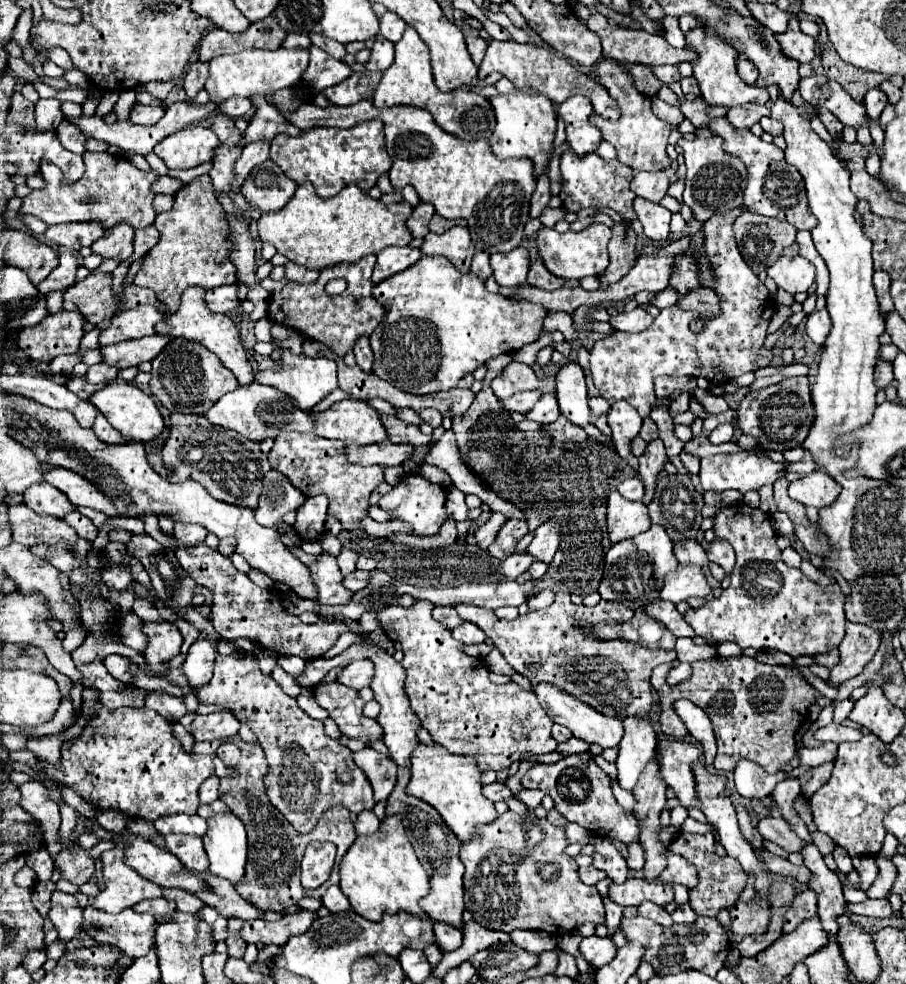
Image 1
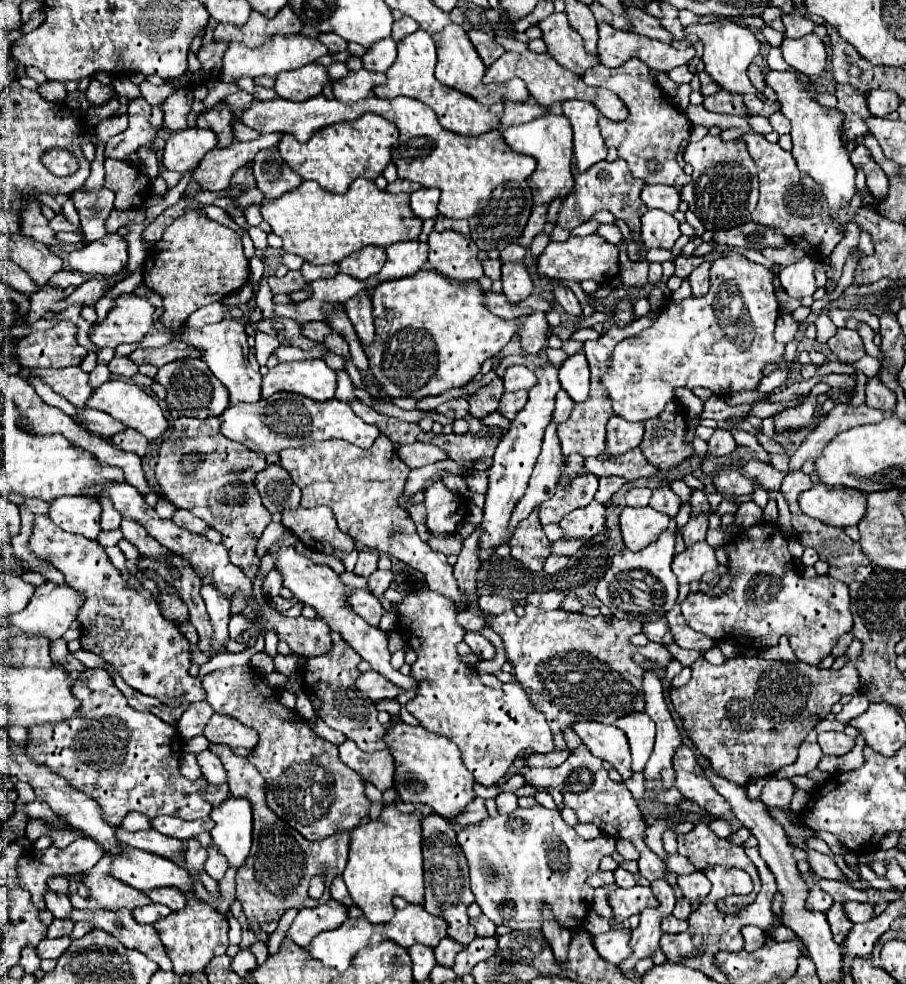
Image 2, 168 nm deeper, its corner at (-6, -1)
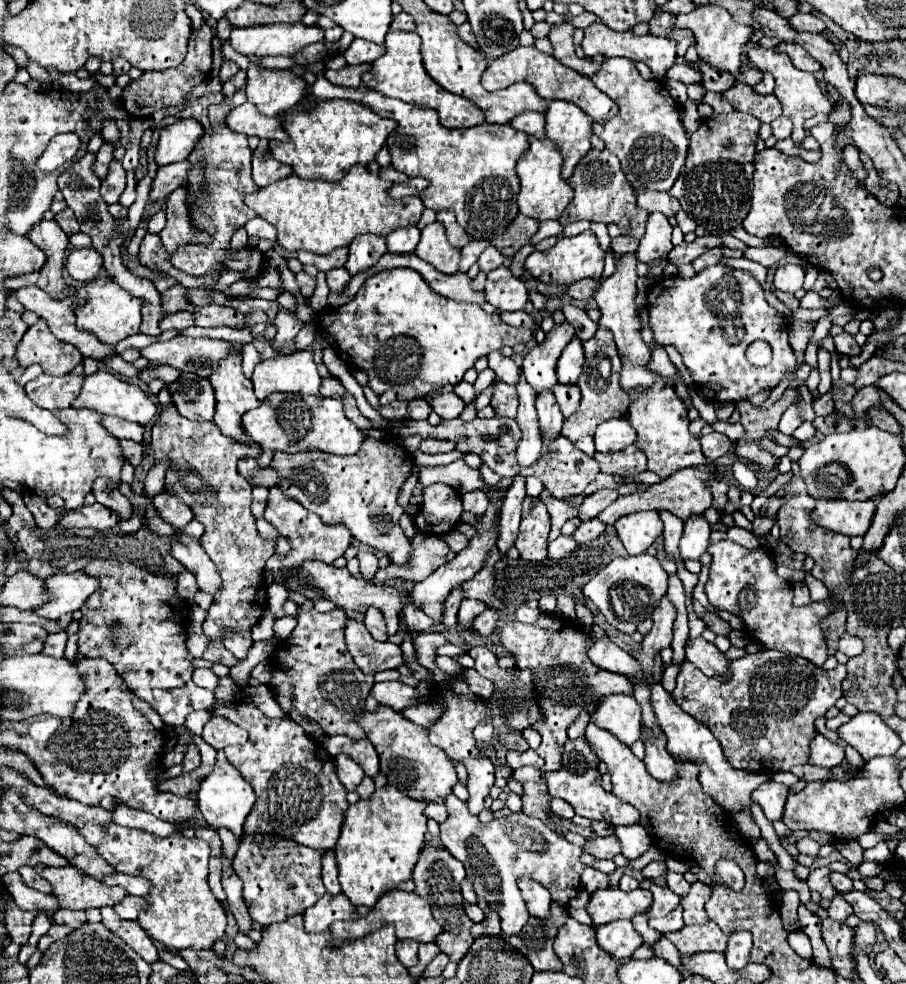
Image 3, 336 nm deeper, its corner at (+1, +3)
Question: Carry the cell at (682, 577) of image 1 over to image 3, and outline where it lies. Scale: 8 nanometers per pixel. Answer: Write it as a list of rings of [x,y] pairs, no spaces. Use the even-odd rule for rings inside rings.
[[[692,516],[690,522],[684,522],[684,534],[680,540],[682,560],[698,560],[710,544],[710,532],[712,528],[704,516]]]

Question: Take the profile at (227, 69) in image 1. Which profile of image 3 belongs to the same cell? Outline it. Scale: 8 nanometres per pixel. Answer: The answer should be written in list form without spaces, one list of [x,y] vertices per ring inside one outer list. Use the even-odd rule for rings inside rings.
[[[268,24],[268,26],[248,26],[234,28],[230,34],[230,44],[236,52],[244,56],[292,56],[308,44],[322,42],[324,30],[314,26],[294,24]]]

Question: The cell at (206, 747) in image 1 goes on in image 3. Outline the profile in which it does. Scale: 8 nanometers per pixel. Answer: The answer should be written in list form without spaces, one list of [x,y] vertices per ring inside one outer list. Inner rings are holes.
[[[244,836],[234,856],[234,872],[244,882],[244,900],[250,918],[268,926],[282,922],[292,914],[302,914],[324,896],[324,884],[320,878],[320,860],[324,852],[300,846],[292,840],[278,836]]]

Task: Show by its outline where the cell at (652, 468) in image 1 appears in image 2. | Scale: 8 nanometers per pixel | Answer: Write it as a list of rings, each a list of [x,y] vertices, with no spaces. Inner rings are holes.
[[[661,484],[659,488],[653,490],[653,496],[651,496],[649,506],[655,508],[657,512],[667,514],[669,518],[675,518],[677,512],[679,512],[681,500],[679,500],[679,496],[669,488],[669,484]]]

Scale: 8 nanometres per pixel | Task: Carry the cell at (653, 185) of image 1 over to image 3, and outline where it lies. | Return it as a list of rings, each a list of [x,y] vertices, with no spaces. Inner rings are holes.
[[[642,192],[638,194],[638,206],[646,212],[662,212],[664,216],[676,216],[680,210],[678,200],[674,200],[668,192]]]

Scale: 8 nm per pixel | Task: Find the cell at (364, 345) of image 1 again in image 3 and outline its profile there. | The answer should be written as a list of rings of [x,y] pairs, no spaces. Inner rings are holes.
[[[332,268],[330,272],[326,272],[328,288],[330,288],[330,290],[336,290],[336,292],[344,290],[346,284],[350,282],[350,278],[352,278],[352,276],[346,272],[346,268]]]

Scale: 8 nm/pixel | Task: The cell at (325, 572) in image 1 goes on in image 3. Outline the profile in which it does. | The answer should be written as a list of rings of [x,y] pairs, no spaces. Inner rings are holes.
[[[368,608],[366,618],[364,618],[364,624],[366,624],[366,628],[368,628],[368,632],[372,634],[374,640],[380,640],[380,642],[386,642],[386,640],[388,640],[386,622],[384,622],[384,616],[382,616],[380,610]]]

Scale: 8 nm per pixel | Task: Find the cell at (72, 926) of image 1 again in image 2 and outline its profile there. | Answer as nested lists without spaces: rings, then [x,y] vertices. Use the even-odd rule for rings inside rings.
[[[47,892],[45,894],[45,904],[47,904],[47,910],[55,916],[55,918],[61,918],[61,920],[67,920],[73,906],[71,906],[71,900],[65,896],[65,894],[55,894],[55,892]]]

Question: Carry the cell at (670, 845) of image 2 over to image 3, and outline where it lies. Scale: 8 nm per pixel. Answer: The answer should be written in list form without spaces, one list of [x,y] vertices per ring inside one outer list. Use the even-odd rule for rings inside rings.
[[[653,861],[642,869],[644,878],[651,879],[656,878],[666,873],[665,864],[663,861]]]

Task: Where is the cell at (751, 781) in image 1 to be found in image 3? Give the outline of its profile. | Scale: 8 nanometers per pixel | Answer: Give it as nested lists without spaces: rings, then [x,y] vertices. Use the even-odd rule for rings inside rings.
[[[774,780],[764,782],[762,786],[758,786],[752,792],[752,800],[756,800],[762,806],[764,814],[766,814],[766,818],[770,822],[782,818],[782,810],[784,810],[784,804],[786,804],[786,796],[788,796],[788,788],[784,784],[774,782]]]

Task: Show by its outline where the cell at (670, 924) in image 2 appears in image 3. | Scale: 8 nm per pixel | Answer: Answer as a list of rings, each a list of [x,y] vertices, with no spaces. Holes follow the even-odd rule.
[[[674,908],[668,916],[664,918],[652,918],[650,920],[650,928],[654,928],[656,932],[660,934],[666,934],[666,932],[678,932],[684,928],[684,922],[682,922],[682,908]]]

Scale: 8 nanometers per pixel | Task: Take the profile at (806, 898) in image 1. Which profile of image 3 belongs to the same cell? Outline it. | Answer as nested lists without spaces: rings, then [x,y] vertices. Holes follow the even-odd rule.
[[[822,866],[810,872],[808,876],[808,886],[812,892],[818,892],[822,898],[834,898],[836,896],[836,888],[830,884],[830,868]]]

